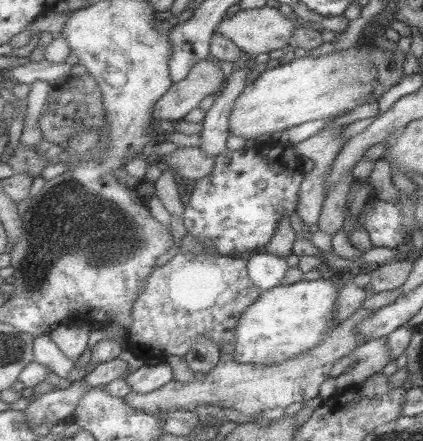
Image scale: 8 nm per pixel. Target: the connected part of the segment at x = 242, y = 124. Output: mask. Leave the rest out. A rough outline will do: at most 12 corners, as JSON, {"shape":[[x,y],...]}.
{"shape":[[407,53],[295,57],[248,82],[229,132],[272,132],[377,102]]}

